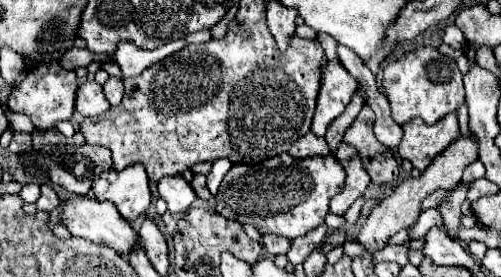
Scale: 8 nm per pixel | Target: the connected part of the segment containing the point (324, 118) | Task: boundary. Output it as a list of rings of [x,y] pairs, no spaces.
[[[318,32],[316,40],[322,44],[322,50],[326,54],[326,64],[322,66],[322,78],[320,78],[316,112],[312,118],[312,130],[316,136],[324,136],[328,124],[344,112],[344,108],[356,94],[358,80],[354,80],[354,76],[350,76],[346,68],[342,66],[342,62],[338,60],[338,54],[336,54],[338,44],[332,40],[332,36]]]

